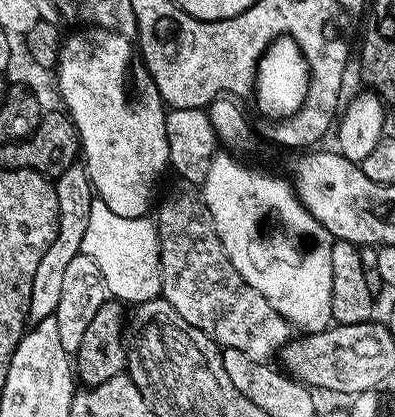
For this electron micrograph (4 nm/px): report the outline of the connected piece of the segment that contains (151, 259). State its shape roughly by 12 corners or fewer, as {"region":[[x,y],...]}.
{"region":[[93,200],[81,252],[115,300],[161,294],[151,218]]}

